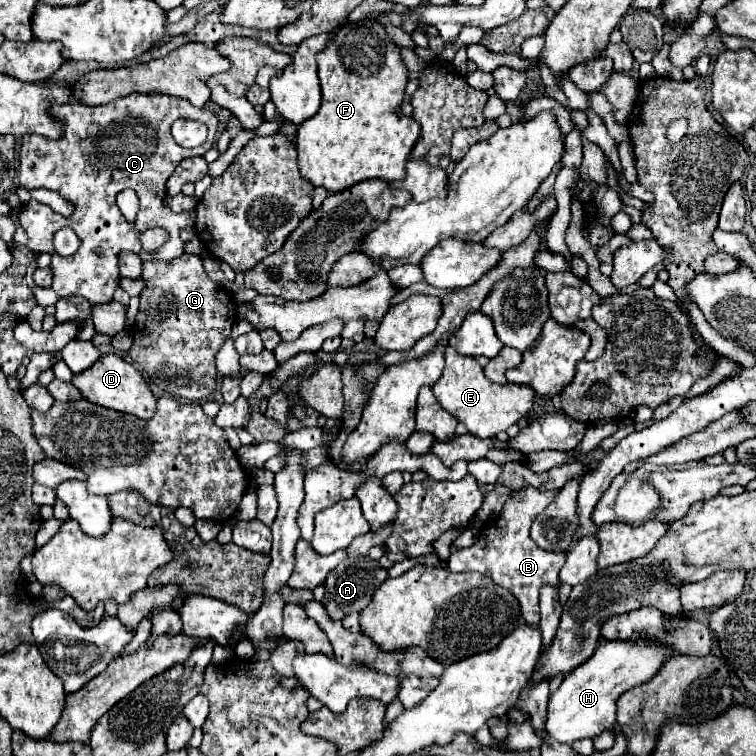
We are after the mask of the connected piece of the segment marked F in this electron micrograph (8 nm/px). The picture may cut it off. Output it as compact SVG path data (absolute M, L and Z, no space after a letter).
M368 18L344 24L316 60L322 106L316 116L298 126L300 174L328 192L340 192L370 178L386 182L404 178L404 166L420 134L420 124L398 110L408 68L386 26Z

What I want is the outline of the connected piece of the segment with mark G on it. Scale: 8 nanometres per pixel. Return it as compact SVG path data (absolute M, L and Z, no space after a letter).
M182 254L170 262L144 262L142 278L146 286L140 292L140 312L132 326L134 346L128 352L132 362L140 364L152 384L172 398L190 402L208 398L216 388L214 354L230 336L236 304L206 276L200 256Z

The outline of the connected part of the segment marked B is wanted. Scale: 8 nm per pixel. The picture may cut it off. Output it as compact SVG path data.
M520 488L516 496L510 496L498 514L498 518L492 524L484 524L478 532L476 540L468 548L454 548L448 560L448 568L452 572L480 572L488 576L494 584L510 590L516 600L520 602L522 616L526 624L538 624L540 622L540 608L538 608L538 596L540 588L544 584L556 584L560 586L558 572L566 562L566 552L552 552L542 550L530 540L530 526L552 500L556 500L558 492L540 492L538 488Z

